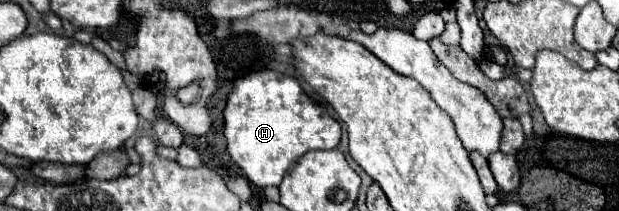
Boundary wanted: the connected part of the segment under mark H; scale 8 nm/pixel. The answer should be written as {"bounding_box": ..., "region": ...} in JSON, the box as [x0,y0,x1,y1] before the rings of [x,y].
{"bounding_box":[224,69,340,187],"region":[[[261,69],[253,71],[246,77],[240,77],[234,83],[232,93],[228,95],[224,107],[224,137],[232,161],[244,171],[246,179],[256,187],[270,187],[270,185],[280,185],[290,165],[296,163],[296,159],[302,157],[306,151],[334,149],[340,143],[340,123],[332,119],[324,107],[320,107],[310,99],[294,77],[270,69]]]}

